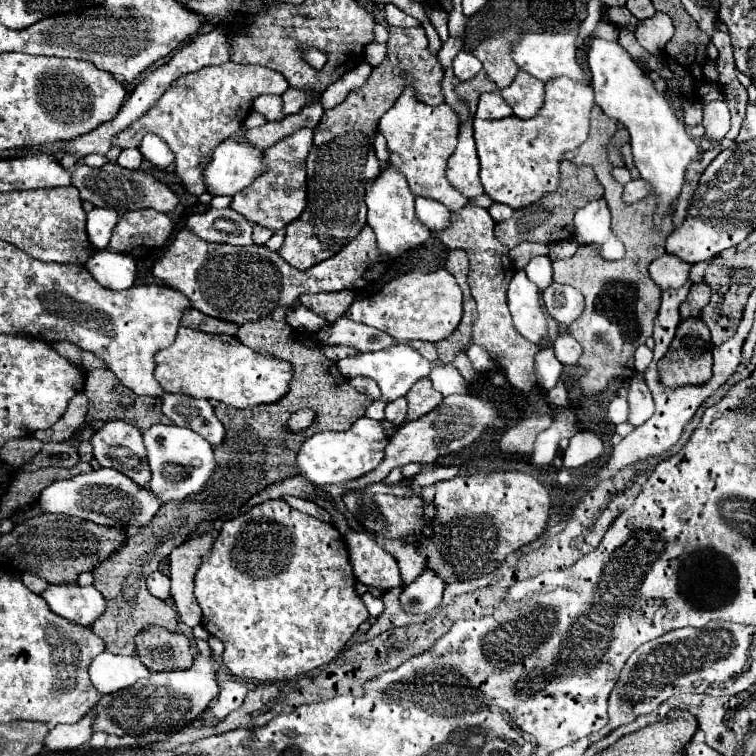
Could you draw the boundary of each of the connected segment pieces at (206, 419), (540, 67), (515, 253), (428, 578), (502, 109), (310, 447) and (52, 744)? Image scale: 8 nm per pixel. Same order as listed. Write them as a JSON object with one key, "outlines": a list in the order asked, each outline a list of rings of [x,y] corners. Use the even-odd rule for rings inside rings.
{"outlines":[[[[164,394],[162,396],[162,412],[176,424],[190,428],[202,438],[206,438],[212,446],[218,446],[224,440],[224,426],[216,418],[214,408],[206,398],[192,398],[182,394]]],[[[578,26],[562,33],[524,33],[516,42],[516,52],[514,52],[514,60],[516,64],[526,70],[528,74],[532,74],[534,78],[548,82],[552,78],[558,76],[570,76],[576,82],[588,84],[582,68],[576,62],[576,38],[578,38]]],[[[520,242],[518,246],[514,246],[514,248],[508,252],[508,256],[510,256],[514,268],[520,270],[520,268],[524,268],[534,256],[538,256],[538,254],[546,254],[546,252],[548,252],[548,246],[546,246],[546,244]]],[[[424,572],[400,594],[402,610],[408,614],[430,614],[442,602],[444,580],[434,572]]],[[[500,92],[494,94],[482,94],[478,102],[478,110],[474,118],[484,118],[484,120],[502,120],[512,116],[512,108],[502,100]]],[[[366,416],[356,420],[352,428],[346,432],[318,432],[310,436],[310,440],[306,440],[298,450],[296,464],[294,464],[296,476],[302,476],[316,486],[340,484],[360,478],[380,464],[386,444],[388,444],[388,436],[382,432],[380,422],[370,420]]],[[[86,714],[76,724],[58,724],[56,728],[52,728],[46,734],[44,746],[48,750],[76,750],[76,748],[80,748],[92,736],[90,720],[92,720],[92,716]]]]}

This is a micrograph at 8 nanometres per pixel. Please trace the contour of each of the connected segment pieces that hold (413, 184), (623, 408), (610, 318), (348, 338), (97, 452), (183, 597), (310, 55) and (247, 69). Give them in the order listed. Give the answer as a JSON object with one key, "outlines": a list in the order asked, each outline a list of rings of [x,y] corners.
{"outlines":[[[[406,86],[394,106],[380,118],[378,132],[386,138],[388,144],[388,162],[386,168],[394,168],[404,174],[414,196],[432,198],[442,202],[450,212],[458,212],[468,204],[468,198],[462,198],[458,190],[446,178],[446,162],[452,156],[458,142],[458,116],[446,104],[426,106],[416,98],[416,90]]],[[[614,398],[614,400],[608,404],[608,418],[610,418],[612,424],[626,422],[626,418],[628,418],[626,398]]],[[[598,106],[592,108],[590,116],[590,136],[576,150],[572,162],[574,166],[590,166],[596,172],[598,182],[604,186],[604,200],[608,202],[612,214],[612,232],[624,242],[626,256],[618,262],[606,262],[594,252],[593,246],[579,245],[576,254],[566,260],[552,262],[554,282],[570,284],[578,288],[586,296],[586,308],[578,320],[574,320],[568,328],[570,336],[580,342],[582,356],[578,366],[586,370],[586,374],[578,380],[584,396],[596,396],[606,390],[612,378],[632,378],[634,370],[634,352],[640,344],[652,336],[652,324],[660,306],[660,290],[652,282],[648,274],[648,266],[652,260],[664,254],[664,244],[672,228],[672,216],[666,216],[662,228],[650,228],[650,208],[654,200],[644,198],[638,204],[622,204],[622,184],[618,184],[610,172],[612,164],[606,158],[606,144],[614,136],[618,122],[608,118]]],[[[340,316],[334,322],[334,328],[322,328],[322,332],[318,332],[318,340],[322,344],[332,344],[332,346],[346,344],[356,348],[358,352],[376,352],[394,342],[394,338],[388,336],[386,332],[376,330],[372,326],[356,324],[346,316]]],[[[108,420],[98,428],[90,440],[94,458],[100,466],[114,468],[134,478],[136,484],[148,486],[150,468],[146,464],[146,448],[136,426],[124,420]]],[[[218,528],[210,532],[210,536],[202,536],[202,540],[186,540],[170,554],[170,580],[172,580],[172,598],[178,610],[178,618],[194,628],[202,621],[202,610],[194,596],[194,572],[198,568],[198,560],[210,550],[210,544]]],[[[314,48],[304,52],[304,60],[306,60],[310,66],[318,68],[318,70],[320,70],[320,68],[326,64],[326,56],[324,56],[320,50],[314,50]]],[[[224,62],[222,66],[204,66],[198,72],[180,76],[140,120],[130,124],[124,132],[114,138],[120,148],[134,148],[140,144],[146,132],[160,136],[174,152],[176,178],[186,192],[200,196],[206,192],[202,180],[202,168],[210,158],[210,150],[222,140],[230,138],[242,128],[244,118],[250,114],[252,104],[262,94],[284,94],[288,82],[282,74],[268,70],[266,66],[250,66]]]]}

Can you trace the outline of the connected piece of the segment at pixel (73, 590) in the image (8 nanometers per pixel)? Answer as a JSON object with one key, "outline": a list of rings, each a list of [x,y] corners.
{"outline":[[[48,586],[42,598],[54,614],[80,626],[92,626],[106,610],[106,600],[94,586]]]}

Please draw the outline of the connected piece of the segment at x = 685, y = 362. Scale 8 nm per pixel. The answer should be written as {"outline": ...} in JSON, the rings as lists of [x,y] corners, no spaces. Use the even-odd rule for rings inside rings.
{"outline":[[[684,320],[680,322],[674,342],[666,356],[658,362],[658,378],[664,388],[682,388],[682,386],[702,386],[712,378],[712,346],[710,346],[710,330],[702,324],[702,320]]]}

